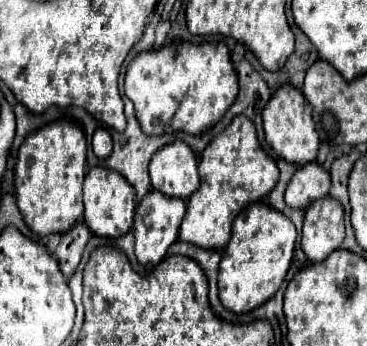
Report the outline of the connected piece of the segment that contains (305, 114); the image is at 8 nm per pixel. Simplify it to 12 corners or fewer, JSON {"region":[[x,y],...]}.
{"region":[[292,85],[262,113],[266,141],[282,159],[306,165],[320,139],[312,107]]}

